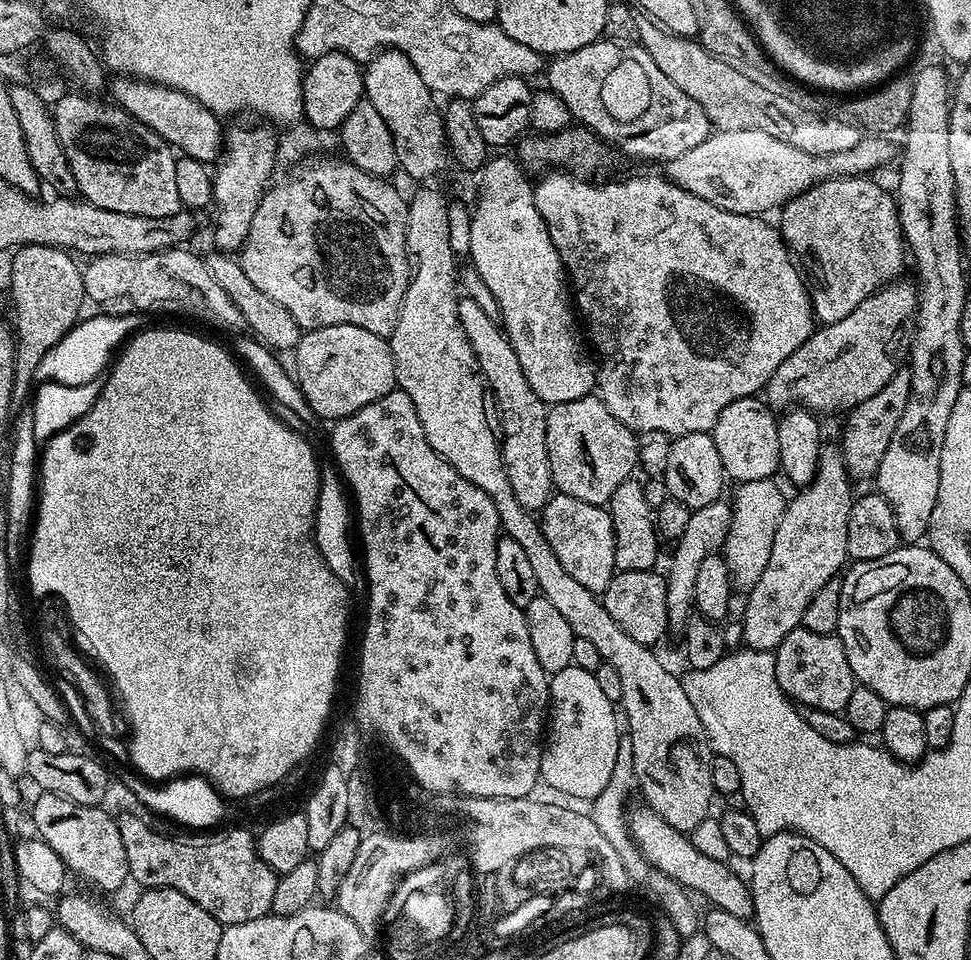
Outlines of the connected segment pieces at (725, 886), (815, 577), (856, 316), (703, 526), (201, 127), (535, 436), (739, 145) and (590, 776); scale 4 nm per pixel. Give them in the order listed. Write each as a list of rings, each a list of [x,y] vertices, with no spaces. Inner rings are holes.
[[[647,806],[639,807],[632,808],[627,813],[628,829],[633,843],[652,868],[676,880],[689,893],[705,896],[711,907],[721,908],[738,918],[751,921],[754,916],[752,890],[746,883],[745,877],[743,880],[731,868],[731,863],[706,858],[706,854],[698,854],[698,850],[694,850],[691,839],[685,833],[674,830],[674,826],[667,824],[654,809]]]
[[[825,447],[820,453],[818,470],[814,479],[797,494],[787,501],[782,518],[778,522],[778,530],[774,534],[774,546],[770,550],[770,562],[766,562],[766,570],[762,570],[762,578],[746,593],[748,600],[744,604],[743,643],[749,648],[761,650],[775,650],[786,638],[786,634],[793,632],[802,625],[802,614],[806,614],[806,606],[845,567],[844,560],[849,559],[846,546],[846,530],[850,522],[850,510],[854,499],[854,491],[850,485],[848,471],[844,468],[839,451],[835,447]]]
[[[905,278],[897,279],[895,282],[885,285],[875,292],[870,298],[866,298],[857,306],[853,312],[846,314],[846,318],[842,318],[833,324],[824,324],[817,327],[813,331],[812,336],[802,346],[798,346],[798,350],[794,354],[790,354],[786,358],[786,362],[782,362],[782,366],[778,366],[778,370],[774,370],[772,377],[768,379],[767,384],[762,389],[763,399],[766,401],[769,408],[773,410],[791,410],[797,406],[807,408],[813,414],[821,414],[820,412],[832,412],[835,408],[844,407],[844,410],[851,410],[856,405],[866,402],[866,398],[874,398],[874,394],[878,394],[878,390],[882,390],[882,386],[886,386],[886,382],[890,382],[890,378],[895,374],[898,362],[896,360],[905,359],[906,349],[909,347],[910,340],[906,335],[906,328],[904,332],[904,324],[911,325],[916,318],[916,294],[918,291],[917,285],[912,284]]]
[[[724,502],[707,504],[695,509],[682,533],[682,538],[675,541],[672,561],[666,571],[666,606],[668,607],[668,627],[672,630],[682,630],[686,626],[688,617],[694,612],[694,578],[698,578],[698,566],[702,566],[702,558],[713,555],[723,549],[724,539],[732,521],[732,511]]]
[[[125,76],[117,77],[116,80],[113,86],[112,83],[110,86],[113,101],[136,120],[154,129],[162,139],[172,145],[173,149],[207,164],[221,157],[224,150],[224,128],[220,126],[221,121],[196,99],[173,88],[150,83],[148,80]]]
[[[469,298],[457,299],[458,318],[466,338],[470,342],[472,352],[476,356],[476,361],[480,364],[480,371],[486,381],[487,387],[496,395],[496,404],[501,408],[500,420],[504,423],[504,436],[502,432],[502,455],[504,457],[504,469],[510,480],[510,490],[514,492],[514,498],[524,508],[529,510],[543,509],[548,497],[553,495],[554,485],[550,474],[550,462],[548,461],[548,451],[546,450],[546,418],[548,408],[544,401],[534,394],[534,389],[530,387],[530,382],[526,382],[526,374],[522,370],[522,362],[518,362],[518,354],[510,346],[507,336],[504,335],[503,327],[497,321],[492,320],[489,315],[482,310],[478,302]]]
[[[762,130],[713,131],[694,150],[678,154],[678,158],[667,161],[662,172],[682,190],[710,202],[727,212],[755,216],[768,214],[771,208],[783,209],[789,200],[810,190],[816,184],[833,180],[839,176],[864,176],[872,174],[880,160],[880,152],[872,138],[862,138],[850,150],[838,154],[806,154],[774,134]]]
[[[575,666],[551,673],[550,715],[540,753],[540,778],[556,792],[592,802],[602,794],[614,772],[621,729],[616,729],[614,701],[598,686],[596,673]]]

